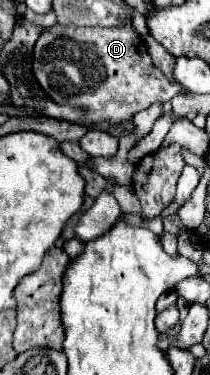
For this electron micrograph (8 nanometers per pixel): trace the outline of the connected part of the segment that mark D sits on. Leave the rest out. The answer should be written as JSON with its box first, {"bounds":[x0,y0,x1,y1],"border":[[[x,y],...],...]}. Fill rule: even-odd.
{"bounds":[33,20,181,122],"border":[[[131,20],[117,28],[73,28],[59,24],[47,28],[33,50],[33,74],[51,100],[85,108],[87,118],[93,122],[131,120],[153,102],[169,102],[175,94],[181,94],[181,88],[153,66],[147,46],[141,42]]]}

